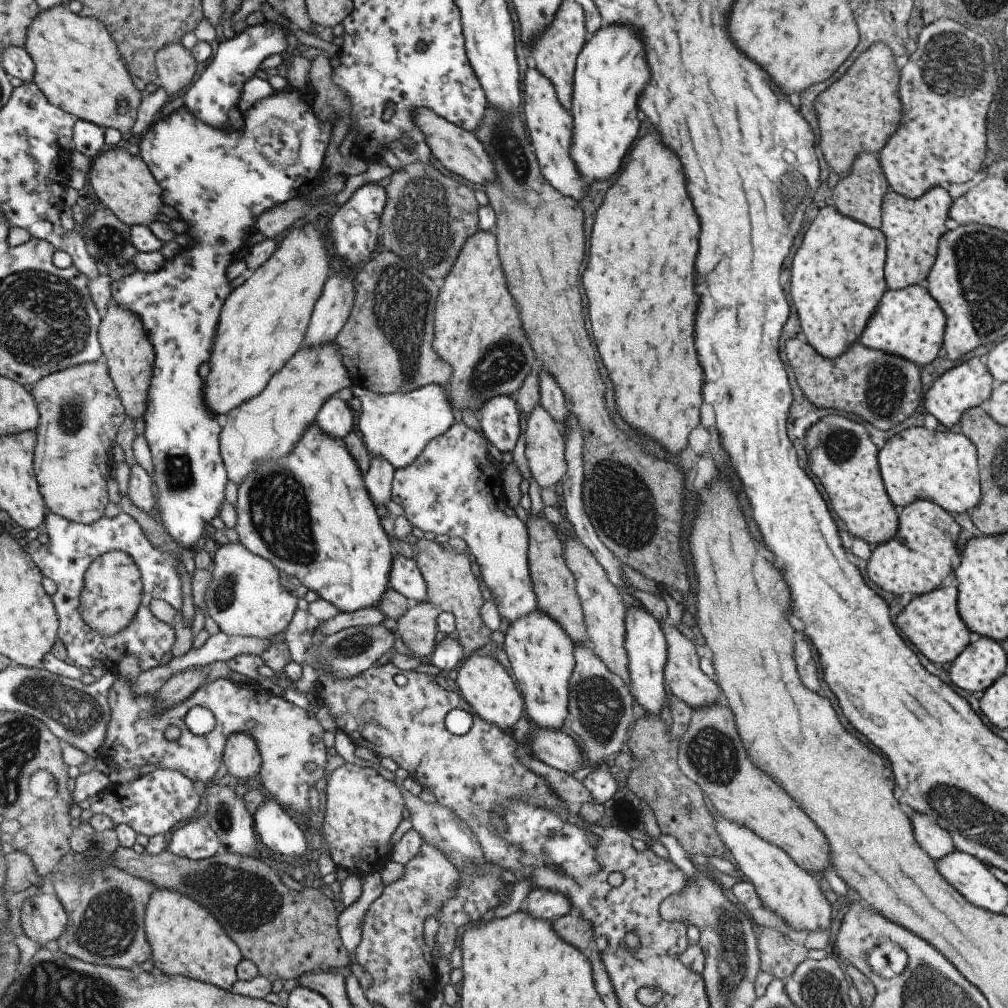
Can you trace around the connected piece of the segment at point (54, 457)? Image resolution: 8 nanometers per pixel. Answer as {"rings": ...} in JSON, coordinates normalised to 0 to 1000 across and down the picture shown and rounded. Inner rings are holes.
{"rings":[[[103,354],[93,360],[84,360],[54,369],[53,371],[42,375],[33,384],[34,385],[32,385],[31,391],[37,400],[40,413],[38,426],[35,431],[37,440],[35,441],[35,452],[33,455],[35,474],[37,475],[37,480],[39,481],[40,491],[44,494],[45,502],[50,505],[52,509],[62,512],[63,514],[65,514],[65,516],[73,519],[80,519],[83,521],[92,520],[104,512],[103,507],[105,501],[109,498],[104,470],[106,468],[107,456],[111,455],[111,437],[115,436],[117,428],[121,424],[125,413],[124,406],[122,405],[121,399],[119,398],[116,388],[114,387],[114,382],[109,376],[108,366],[103,359]]]}

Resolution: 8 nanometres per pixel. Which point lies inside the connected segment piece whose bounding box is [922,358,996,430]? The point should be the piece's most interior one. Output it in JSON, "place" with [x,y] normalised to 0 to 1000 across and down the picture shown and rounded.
{"place":[961,382]}

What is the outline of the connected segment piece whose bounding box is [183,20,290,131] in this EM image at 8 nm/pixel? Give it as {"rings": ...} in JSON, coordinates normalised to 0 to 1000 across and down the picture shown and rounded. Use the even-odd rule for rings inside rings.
{"rings":[[[265,20],[264,23],[246,26],[242,32],[234,34],[232,38],[224,39],[216,46],[216,50],[212,53],[210,62],[202,67],[202,71],[198,73],[198,77],[190,82],[185,93],[183,93],[182,107],[191,114],[191,117],[205,122],[205,125],[212,128],[222,130],[229,127],[226,117],[226,111],[229,111],[235,105],[240,96],[242,85],[254,74],[258,68],[260,62],[270,54],[283,55],[285,50],[284,35],[288,32],[282,30],[276,25]]]}

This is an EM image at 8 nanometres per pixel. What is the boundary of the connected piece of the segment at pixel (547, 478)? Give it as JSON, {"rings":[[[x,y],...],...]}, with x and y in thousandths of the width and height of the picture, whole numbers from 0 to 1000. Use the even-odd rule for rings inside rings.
{"rings":[[[536,402],[522,414],[522,455],[536,484],[548,484],[562,471],[561,437],[554,421]]]}

